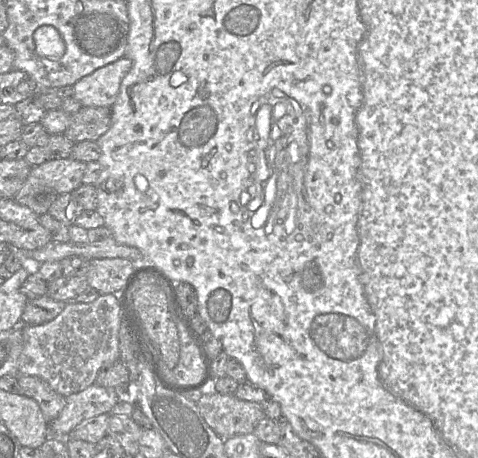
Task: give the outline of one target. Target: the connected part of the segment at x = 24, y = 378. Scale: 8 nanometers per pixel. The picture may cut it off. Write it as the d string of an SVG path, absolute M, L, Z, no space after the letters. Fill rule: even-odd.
M19 374L17 381L19 394L33 398L48 423L59 416L65 406L65 396L54 391L47 382L37 376Z

